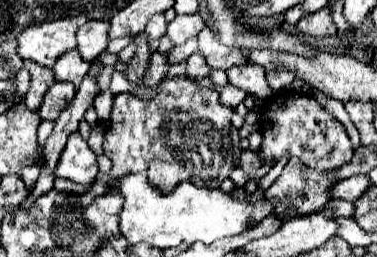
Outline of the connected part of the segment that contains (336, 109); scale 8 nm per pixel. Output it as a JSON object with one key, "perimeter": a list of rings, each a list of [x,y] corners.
{"perimeter":[[[311,88],[310,93],[320,105],[326,108],[346,128],[352,142],[353,150],[358,148],[358,146],[360,146],[360,136],[358,130],[355,128],[348,113],[346,112],[344,104],[325,96],[322,92],[315,88]]]}

